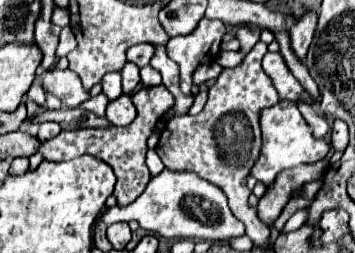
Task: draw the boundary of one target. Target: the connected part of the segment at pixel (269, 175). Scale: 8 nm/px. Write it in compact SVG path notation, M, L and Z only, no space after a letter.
M279 101L275 107L263 109L259 123L261 123L261 131L263 131L263 143L261 143L261 155L255 161L251 175L257 181L261 181L265 187L273 185L281 171L295 167L295 165L303 165L303 163L317 163L331 149L329 141L313 137L313 131L305 123L305 119L301 117L301 113L297 109L297 103L293 103L293 101Z

